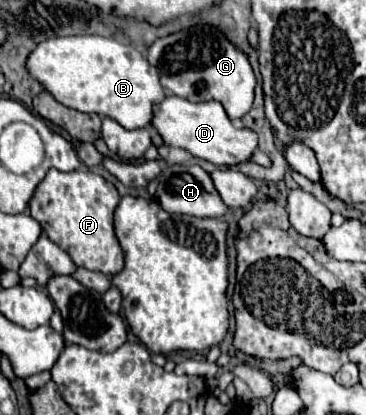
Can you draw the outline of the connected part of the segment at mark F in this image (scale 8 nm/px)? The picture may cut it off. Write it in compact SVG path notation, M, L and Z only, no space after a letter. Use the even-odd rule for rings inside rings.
M51 168L37 186L29 202L29 212L41 224L45 234L61 246L77 266L115 276L125 266L125 254L113 228L113 214L119 200L117 188L89 170L59 172Z

